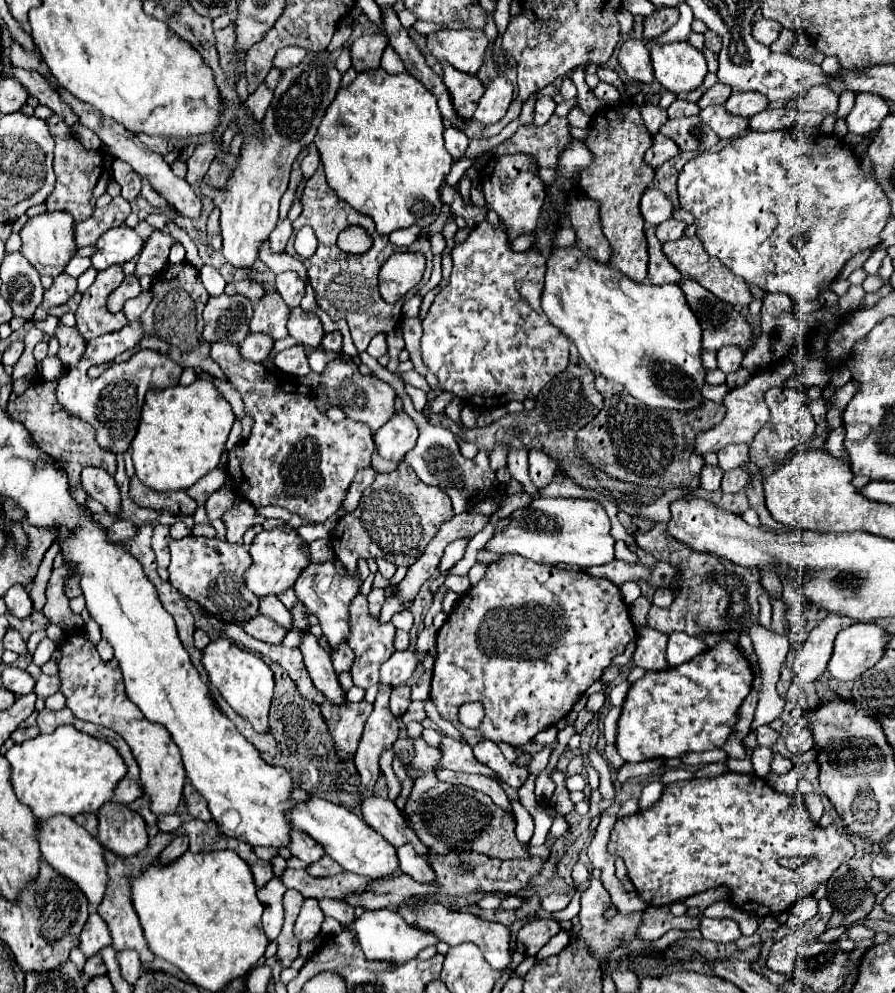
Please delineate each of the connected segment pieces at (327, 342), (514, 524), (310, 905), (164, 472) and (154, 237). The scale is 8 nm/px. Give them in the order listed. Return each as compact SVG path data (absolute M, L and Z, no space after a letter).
M332 331L332 333L324 333L324 339L322 339L322 347L326 351L334 351L338 353L342 349L342 335L340 331Z
M532 499L532 503L526 509L516 509L508 525L494 533L490 541L482 547L482 551L490 553L518 553L524 555L536 563L568 563L568 565L578 565L582 569L592 567L592 565L604 565L614 559L614 539L610 537L610 519L604 511L604 507L596 501L588 499Z
M304 899L302 911L300 911L300 915L296 919L296 925L294 925L296 939L298 941L314 939L320 933L322 921L324 921L324 913L322 913L318 901L316 899Z
M194 381L188 387L176 385L168 389L150 389L146 393L146 401L142 407L142 417L138 425L138 433L132 441L132 459L136 477L150 489L164 493L164 491L186 491L190 489L200 477L208 471L216 469L222 453L226 449L226 441L234 423L234 411L230 403L216 391L210 381Z
M154 231L148 239L146 245L142 247L142 253L138 255L138 263L136 263L136 275L150 275L154 277L162 265L168 261L168 249L174 243L174 239L170 237L168 231Z

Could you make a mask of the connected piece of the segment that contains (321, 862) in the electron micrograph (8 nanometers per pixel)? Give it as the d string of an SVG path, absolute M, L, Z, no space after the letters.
M328 855L320 857L316 863L310 863L306 867L306 871L312 875L312 877L328 877L328 875L336 875L336 873L342 873L344 869L334 861L330 859Z

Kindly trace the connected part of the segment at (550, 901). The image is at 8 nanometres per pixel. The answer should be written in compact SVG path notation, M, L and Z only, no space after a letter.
M552 893L544 897L541 901L541 906L549 913L555 913L563 910L570 903L572 897L563 893Z

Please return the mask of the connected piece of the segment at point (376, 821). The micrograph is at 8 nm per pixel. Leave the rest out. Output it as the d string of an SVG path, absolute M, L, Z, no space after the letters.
M368 797L362 803L362 815L364 815L364 821L376 833L380 833L392 847L398 849L406 843L412 843L418 855L426 857L430 853L428 847L422 845L422 841L414 835L414 831L410 829L408 821L404 819L402 811L396 807L394 801L382 799L382 797Z

